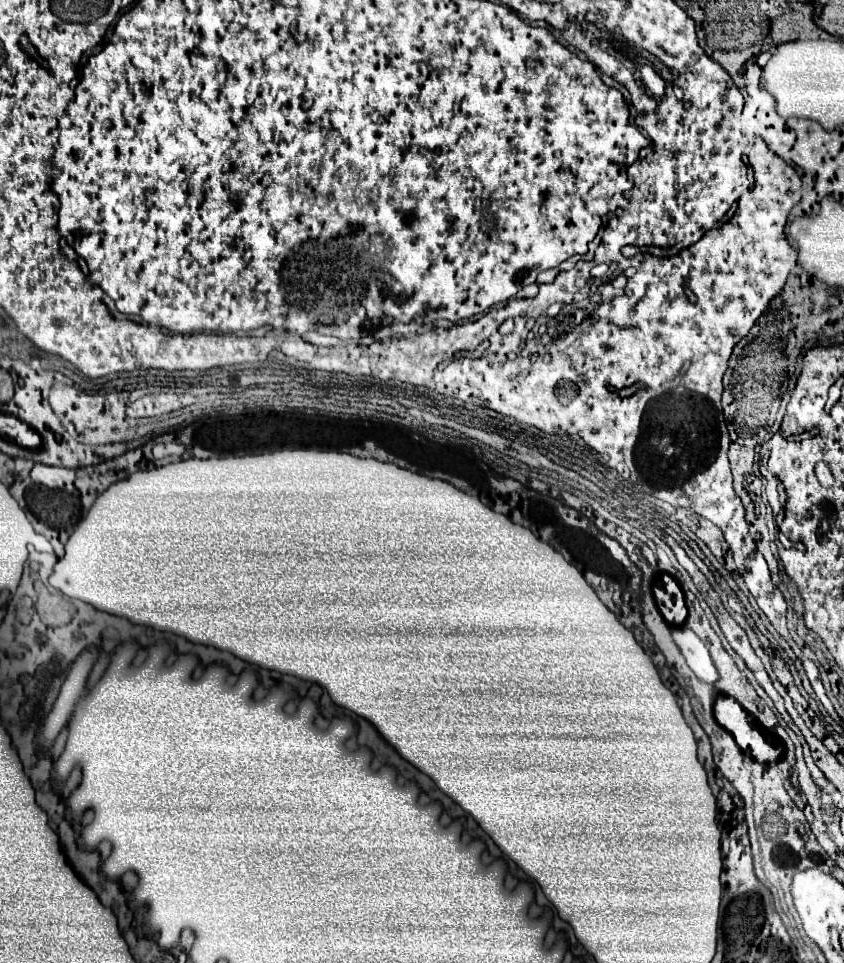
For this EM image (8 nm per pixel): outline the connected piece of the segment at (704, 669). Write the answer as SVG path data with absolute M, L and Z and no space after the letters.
M670 626L670 632L672 632L672 640L678 644L678 648L684 654L692 672L702 682L714 684L718 680L718 672L712 664L708 648L702 644L702 640L688 626Z

